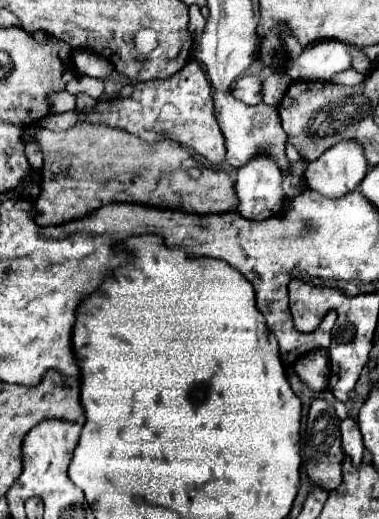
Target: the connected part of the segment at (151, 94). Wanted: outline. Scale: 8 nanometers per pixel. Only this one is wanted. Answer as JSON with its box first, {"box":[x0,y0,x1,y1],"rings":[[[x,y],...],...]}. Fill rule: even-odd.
{"box":[86,62,226,166],"rings":[[[190,62],[186,68],[182,68],[182,72],[162,80],[162,84],[158,84],[158,80],[138,82],[134,84],[134,92],[128,98],[98,102],[86,118],[118,126],[150,144],[156,142],[156,134],[168,140],[176,140],[178,144],[192,148],[212,164],[220,166],[226,156],[224,136],[218,128],[214,110],[208,108],[212,108],[212,88],[208,84],[207,74],[196,62]]]}

